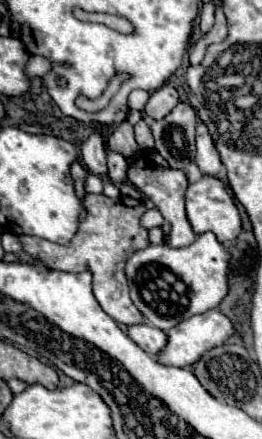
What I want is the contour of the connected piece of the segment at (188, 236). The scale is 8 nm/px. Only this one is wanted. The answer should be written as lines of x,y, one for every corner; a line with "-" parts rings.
143,152
143,154
137,154
135,156
135,162
133,166
129,168
127,172
127,178
129,182
143,194
147,196
155,206
157,210
163,214
165,218
165,242
167,246
171,248
183,248
183,246
189,246
197,236
195,232
191,230
191,224
187,220
187,214
185,214
185,190
187,190
187,176
181,172
181,170
173,170
167,166
167,162
157,154
157,152

